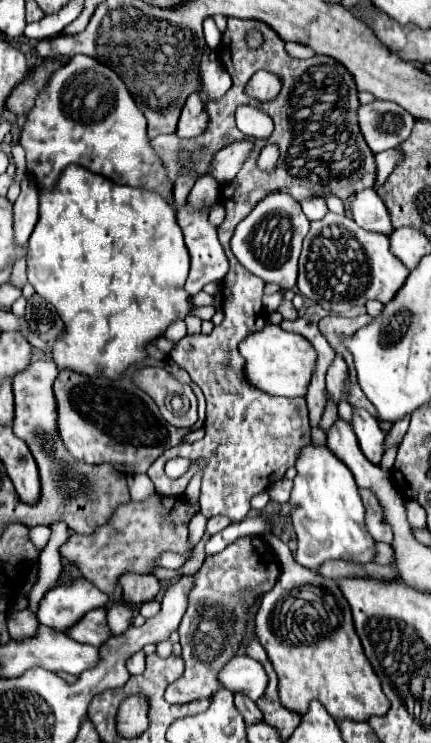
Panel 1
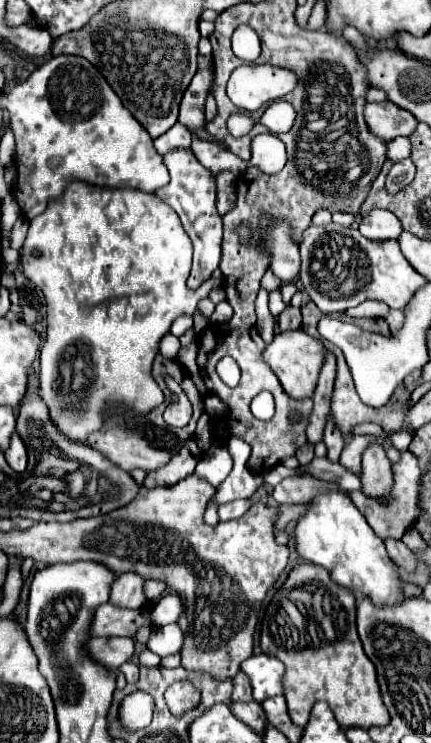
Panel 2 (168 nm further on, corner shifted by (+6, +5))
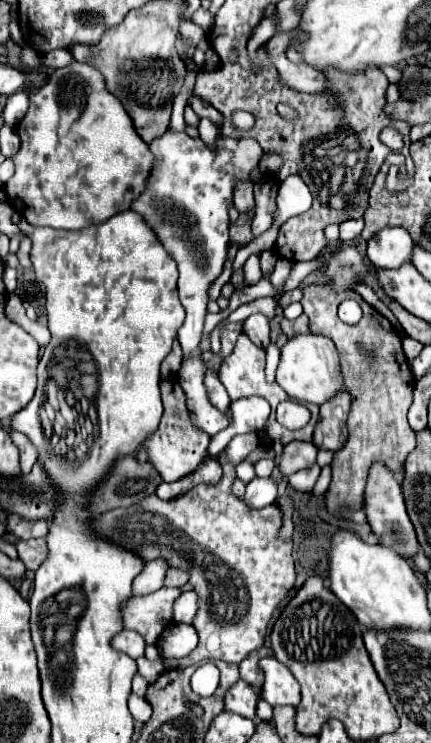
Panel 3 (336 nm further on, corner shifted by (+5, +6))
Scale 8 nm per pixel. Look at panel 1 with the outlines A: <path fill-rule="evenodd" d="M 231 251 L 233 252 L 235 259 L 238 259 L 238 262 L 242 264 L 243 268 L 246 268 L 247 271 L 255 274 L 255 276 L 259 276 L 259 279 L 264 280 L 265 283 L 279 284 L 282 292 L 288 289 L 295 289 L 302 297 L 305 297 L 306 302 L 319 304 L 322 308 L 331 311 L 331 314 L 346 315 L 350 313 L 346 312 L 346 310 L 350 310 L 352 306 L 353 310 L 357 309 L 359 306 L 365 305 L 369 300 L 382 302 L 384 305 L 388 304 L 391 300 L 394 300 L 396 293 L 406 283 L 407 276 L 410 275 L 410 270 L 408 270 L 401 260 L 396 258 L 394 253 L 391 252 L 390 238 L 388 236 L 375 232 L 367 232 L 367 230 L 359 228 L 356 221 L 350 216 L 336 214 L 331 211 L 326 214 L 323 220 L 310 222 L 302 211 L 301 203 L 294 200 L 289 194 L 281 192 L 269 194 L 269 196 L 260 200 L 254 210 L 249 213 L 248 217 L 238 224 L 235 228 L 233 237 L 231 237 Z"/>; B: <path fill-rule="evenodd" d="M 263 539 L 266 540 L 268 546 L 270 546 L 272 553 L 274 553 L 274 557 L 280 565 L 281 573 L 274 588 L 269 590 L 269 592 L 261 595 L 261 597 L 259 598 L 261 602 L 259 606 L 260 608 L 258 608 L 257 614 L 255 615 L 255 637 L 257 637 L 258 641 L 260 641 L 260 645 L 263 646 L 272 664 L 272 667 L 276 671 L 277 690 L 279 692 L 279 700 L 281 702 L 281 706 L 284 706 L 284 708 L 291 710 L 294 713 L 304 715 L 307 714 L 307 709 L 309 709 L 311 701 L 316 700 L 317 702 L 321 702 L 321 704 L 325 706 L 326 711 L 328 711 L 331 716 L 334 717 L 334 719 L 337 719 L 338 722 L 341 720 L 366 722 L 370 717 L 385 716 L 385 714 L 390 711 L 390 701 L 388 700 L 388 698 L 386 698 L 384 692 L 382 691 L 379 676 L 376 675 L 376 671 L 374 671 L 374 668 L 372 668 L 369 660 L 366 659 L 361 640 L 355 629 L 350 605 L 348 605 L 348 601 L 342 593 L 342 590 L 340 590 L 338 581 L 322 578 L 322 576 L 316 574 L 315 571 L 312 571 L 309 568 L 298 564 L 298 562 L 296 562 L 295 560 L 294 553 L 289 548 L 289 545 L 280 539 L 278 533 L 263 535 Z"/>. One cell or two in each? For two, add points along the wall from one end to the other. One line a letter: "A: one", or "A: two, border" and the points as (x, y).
A: two, border (311, 222), (303, 237), (300, 248), (295, 283), (296, 289)
B: one

